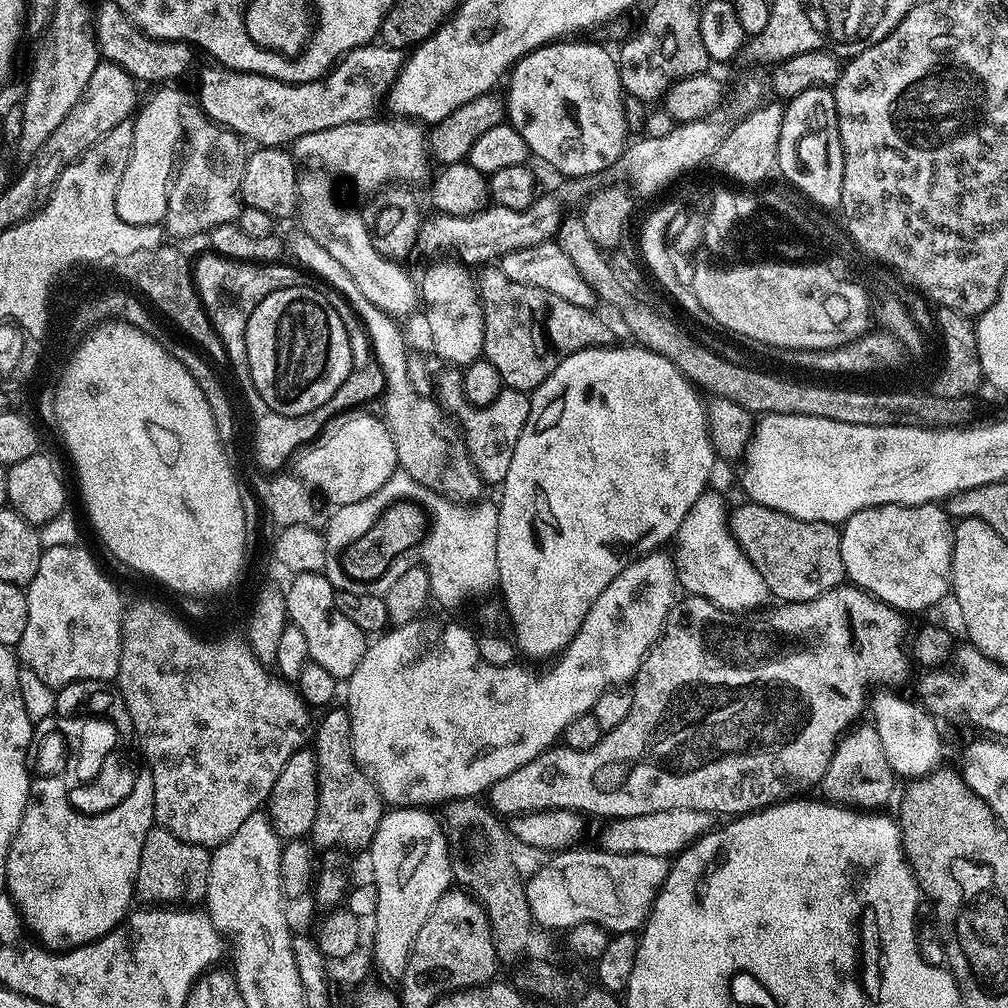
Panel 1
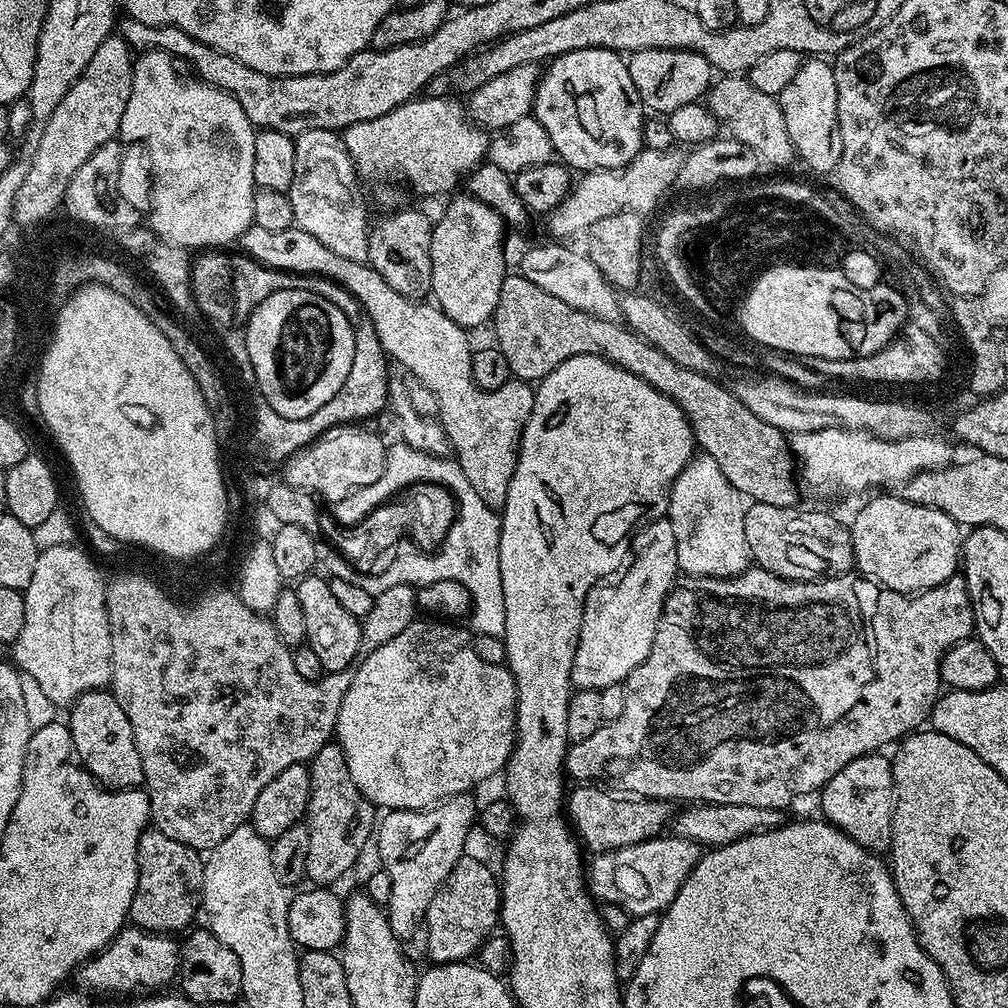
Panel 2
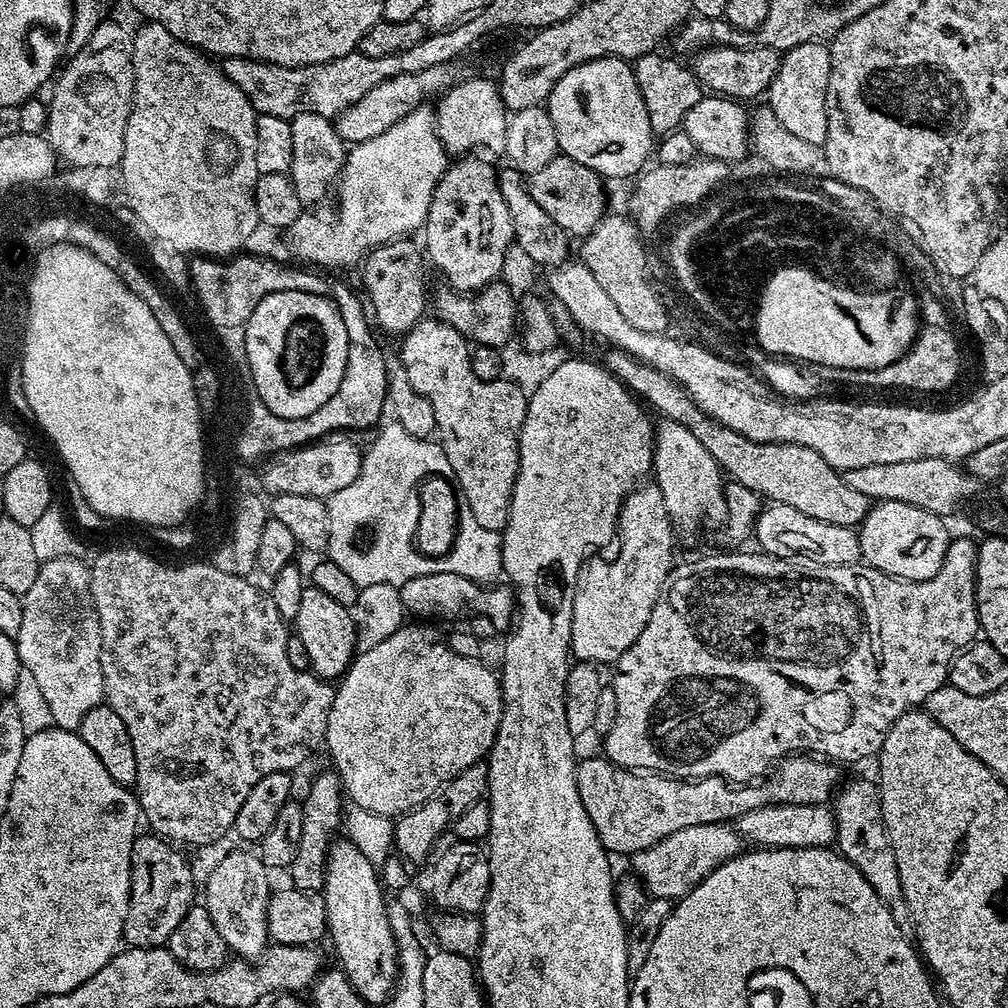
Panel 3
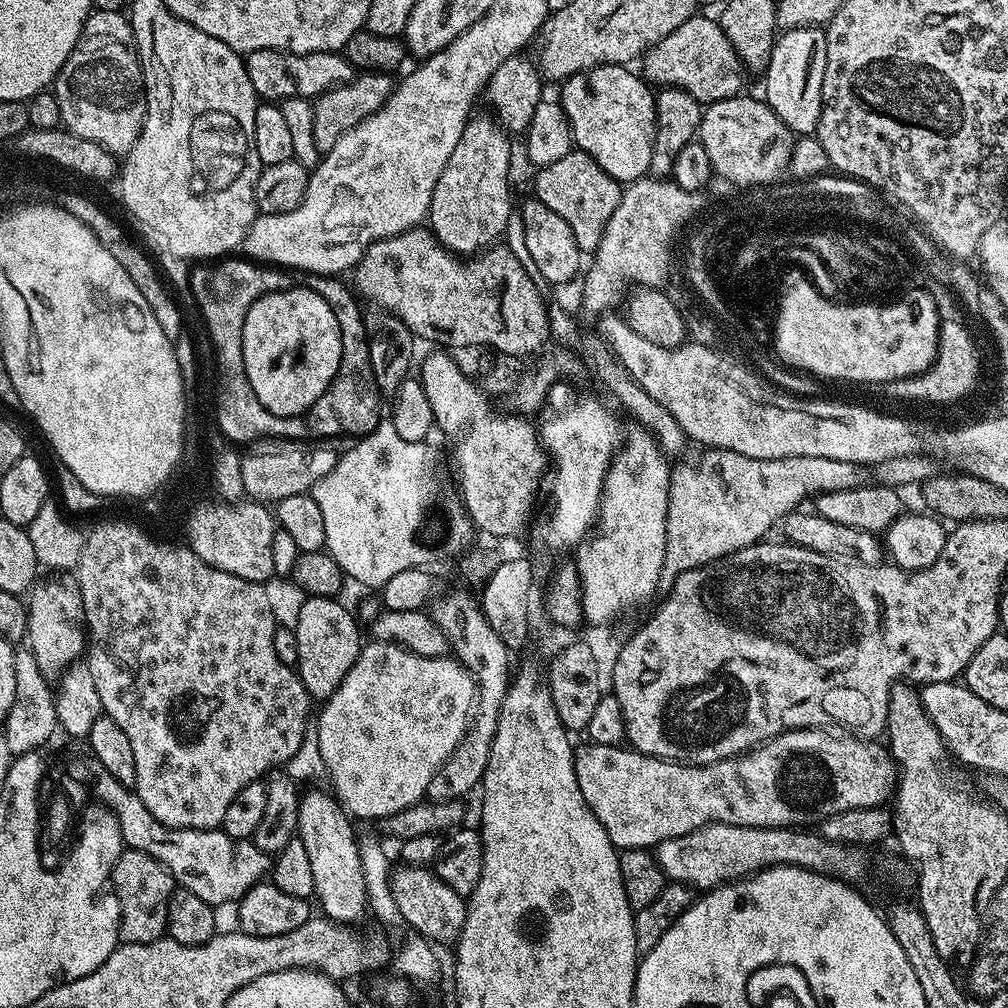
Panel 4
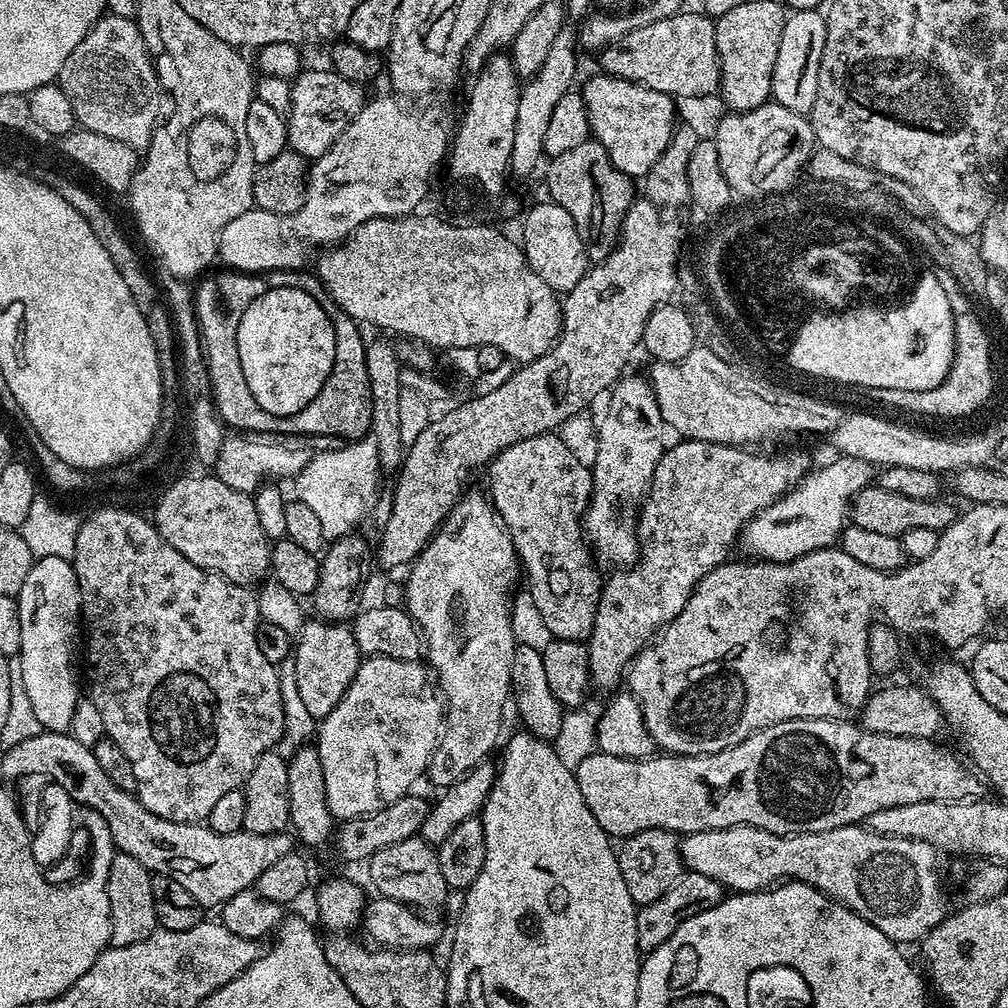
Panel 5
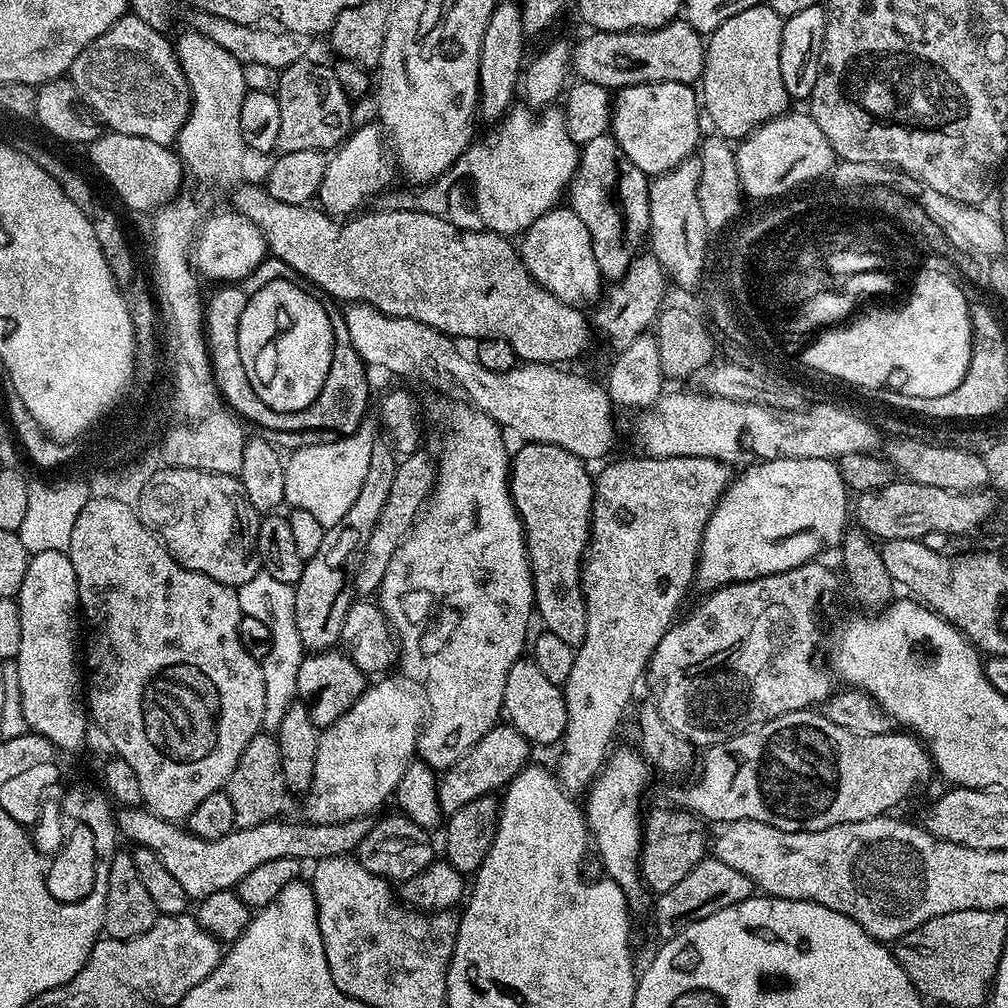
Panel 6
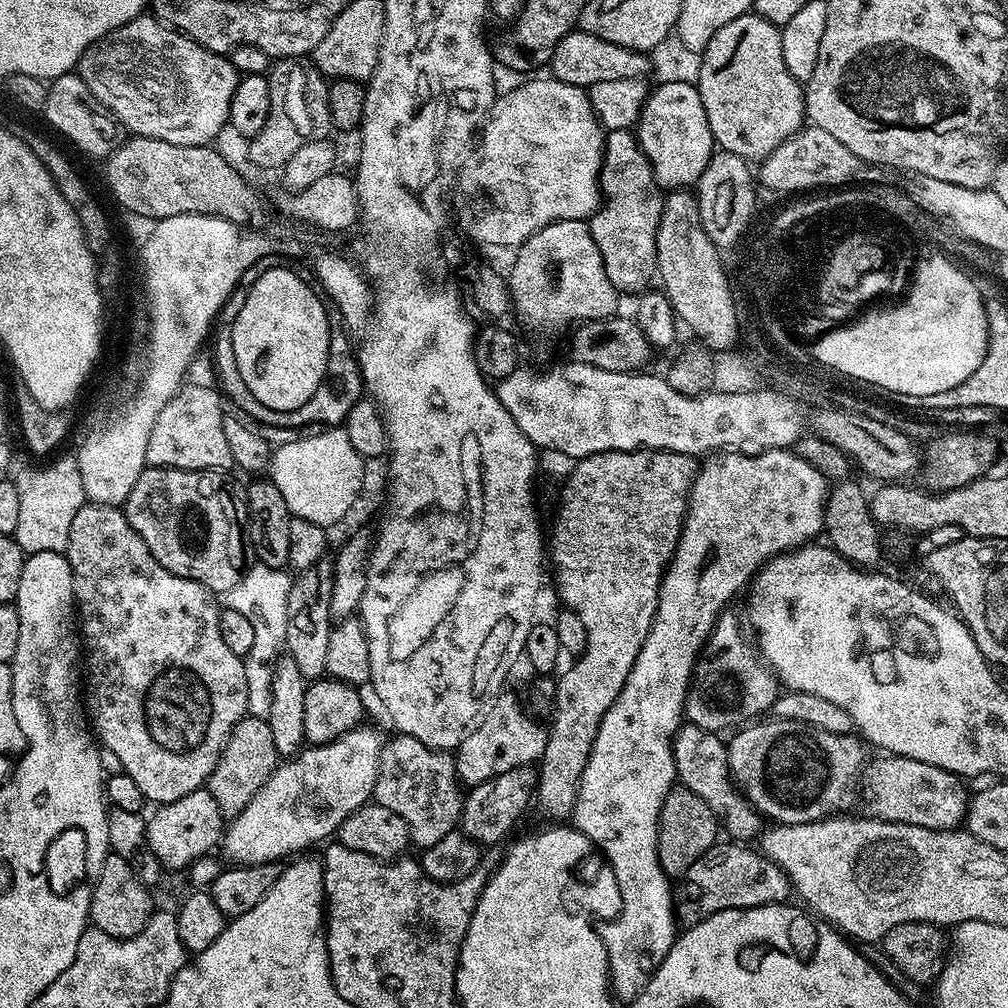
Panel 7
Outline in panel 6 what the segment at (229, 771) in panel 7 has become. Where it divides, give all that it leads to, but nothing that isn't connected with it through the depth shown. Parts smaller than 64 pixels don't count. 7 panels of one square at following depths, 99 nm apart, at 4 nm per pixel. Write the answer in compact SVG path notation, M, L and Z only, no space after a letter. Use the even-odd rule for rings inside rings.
M275 735L255 736L250 746L242 750L242 758L238 758L238 766L234 766L234 774L228 779L226 791L234 806L236 828L253 828L281 815L284 796L289 795L289 790L282 774L282 758Z

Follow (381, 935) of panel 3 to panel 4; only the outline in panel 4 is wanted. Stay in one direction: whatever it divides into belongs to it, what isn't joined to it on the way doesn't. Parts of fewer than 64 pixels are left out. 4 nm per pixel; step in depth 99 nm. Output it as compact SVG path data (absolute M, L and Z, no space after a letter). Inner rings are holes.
M312 786L309 792L305 791L300 797L298 806L298 838L302 846L306 846L306 854L310 857L310 867L314 873L314 896L320 899L319 911L327 919L336 920L339 924L355 925L355 920L363 918L369 911L366 896L366 878L362 876L362 858L360 857L361 841L356 840L356 832L352 829L353 817L344 811L344 807L331 791L323 792L320 786Z

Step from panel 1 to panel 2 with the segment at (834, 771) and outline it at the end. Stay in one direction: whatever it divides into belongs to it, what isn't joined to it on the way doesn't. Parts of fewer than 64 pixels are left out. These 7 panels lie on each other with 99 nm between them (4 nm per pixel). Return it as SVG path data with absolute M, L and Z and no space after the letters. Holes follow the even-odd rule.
M868 753L847 763L830 782L824 784L818 799L821 815L842 830L867 852L884 854L892 847L892 810L895 800L891 761L883 753Z

